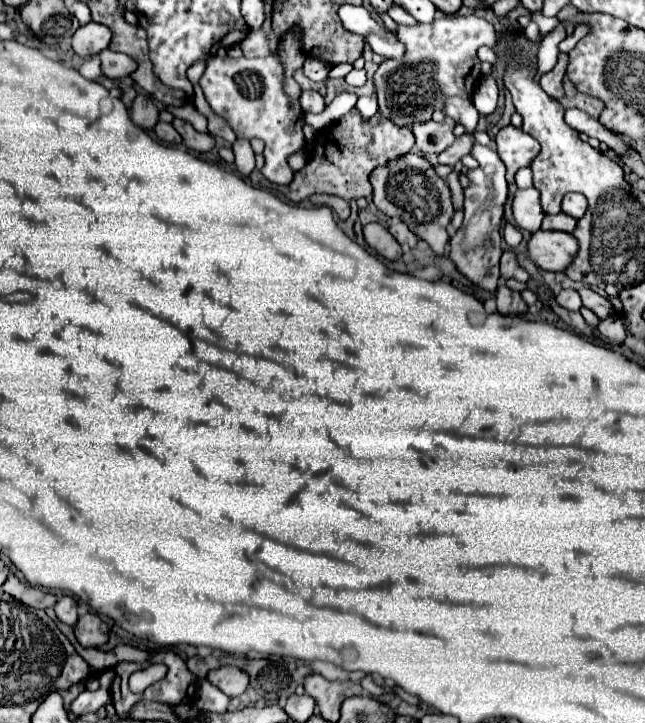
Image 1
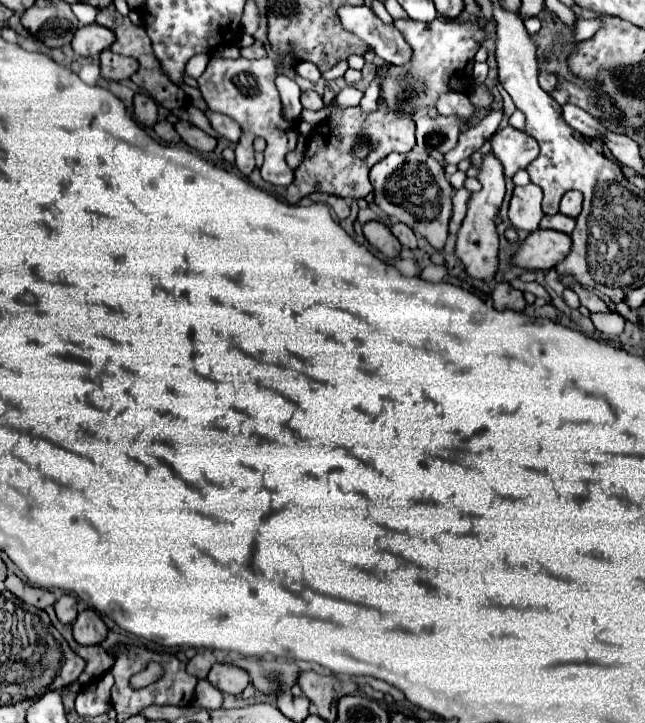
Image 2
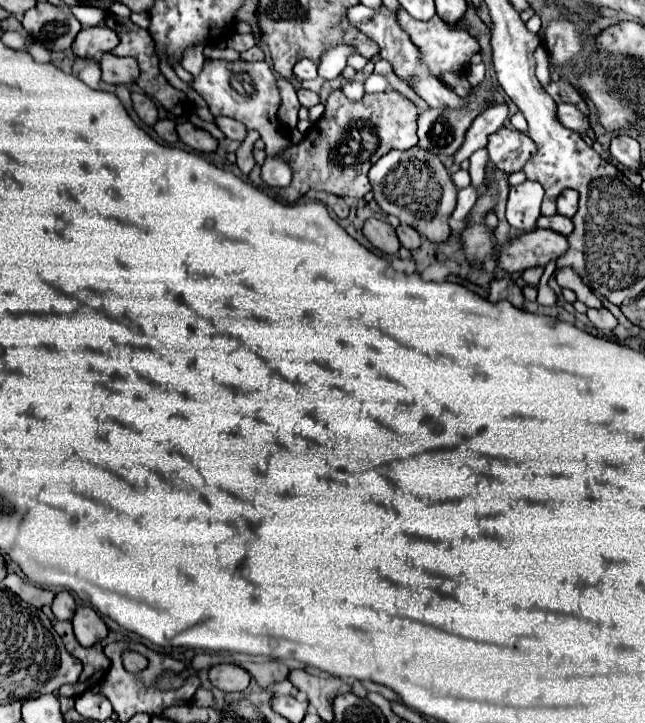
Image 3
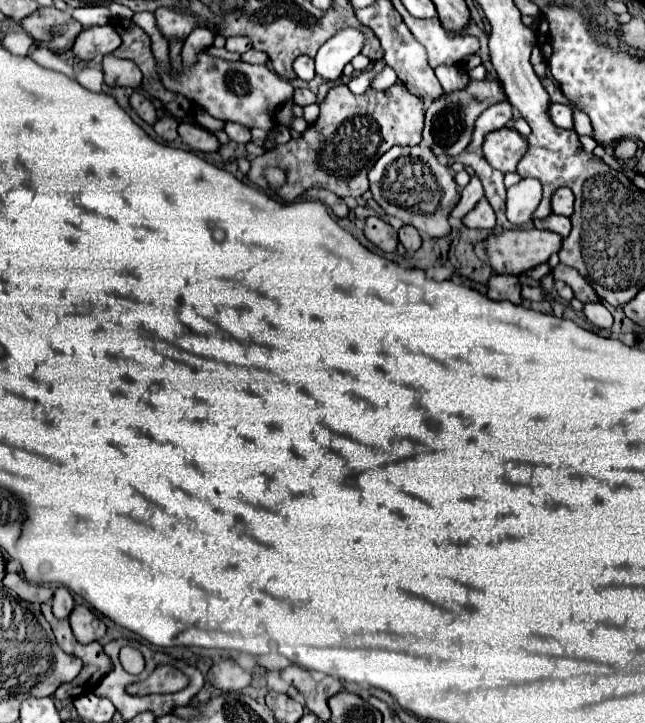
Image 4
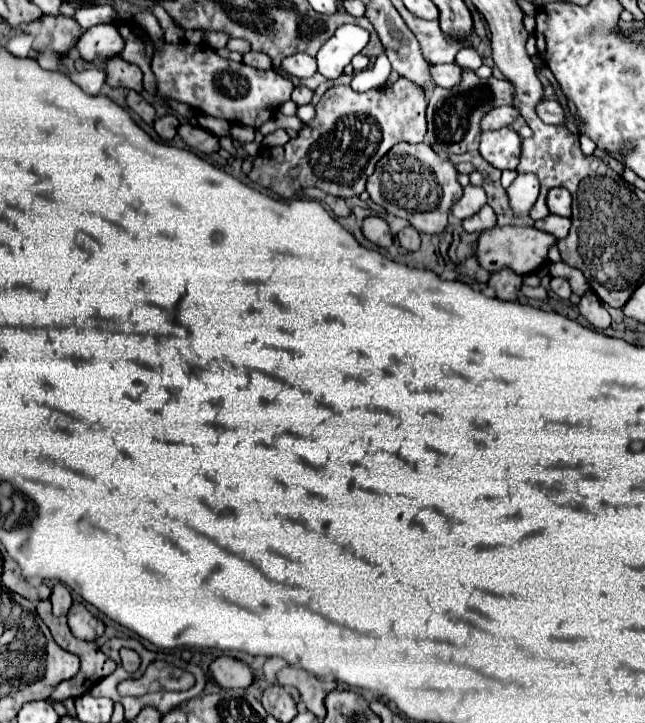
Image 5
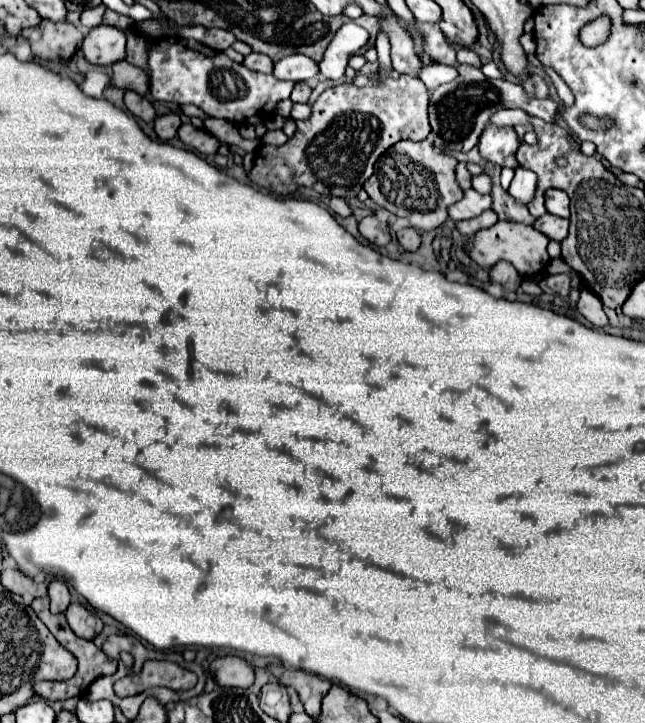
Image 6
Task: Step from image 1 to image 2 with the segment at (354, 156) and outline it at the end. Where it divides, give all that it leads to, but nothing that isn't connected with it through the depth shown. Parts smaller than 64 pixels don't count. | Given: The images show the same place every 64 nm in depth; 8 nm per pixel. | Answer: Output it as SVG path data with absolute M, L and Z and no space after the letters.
M380 100L378 110L366 114L360 106L334 110L332 116L318 124L310 132L310 144L306 148L304 162L294 170L294 182L284 188L284 198L296 204L300 198L312 192L326 192L340 198L366 198L372 192L368 180L370 168L392 152L408 152L416 144L412 116L400 116L400 112L388 112Z

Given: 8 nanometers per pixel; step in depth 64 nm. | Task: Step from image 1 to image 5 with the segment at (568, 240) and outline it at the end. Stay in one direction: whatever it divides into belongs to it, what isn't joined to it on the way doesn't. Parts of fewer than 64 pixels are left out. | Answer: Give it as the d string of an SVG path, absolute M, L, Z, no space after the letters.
M494 226L480 234L478 240L478 262L488 272L500 272L502 268L510 268L516 274L524 276L536 272L548 262L548 250L556 244L556 236L530 228L530 226Z

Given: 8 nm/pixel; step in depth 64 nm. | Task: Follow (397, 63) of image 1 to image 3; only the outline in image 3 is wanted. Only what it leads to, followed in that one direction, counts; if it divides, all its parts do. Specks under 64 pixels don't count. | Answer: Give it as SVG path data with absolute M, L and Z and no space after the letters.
M402 10L402 12L398 12L398 24L410 36L410 40L418 46L418 50L422 54L422 62L426 62L428 70L436 78L440 78L444 72L462 72L466 62L470 62L470 56L480 51L480 45L475 37L468 34L466 30L446 24L438 16L434 16L430 22L420 22Z

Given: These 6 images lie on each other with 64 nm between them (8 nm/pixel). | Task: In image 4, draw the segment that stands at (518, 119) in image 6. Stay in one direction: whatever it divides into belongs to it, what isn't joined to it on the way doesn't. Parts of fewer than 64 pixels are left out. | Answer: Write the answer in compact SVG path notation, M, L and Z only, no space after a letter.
M498 102L492 108L488 108L474 124L474 132L472 132L472 140L468 144L466 152L476 152L482 148L482 140L488 132L494 132L498 128L502 128L506 122L512 120L512 106L510 102Z

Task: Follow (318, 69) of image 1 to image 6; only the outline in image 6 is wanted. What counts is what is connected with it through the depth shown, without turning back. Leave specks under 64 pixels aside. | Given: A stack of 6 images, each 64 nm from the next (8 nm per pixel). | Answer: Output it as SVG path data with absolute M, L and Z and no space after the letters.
M292 54L282 58L280 62L274 64L274 76L278 80L292 80L292 82L302 82L318 74L318 64L304 56L304 54Z

